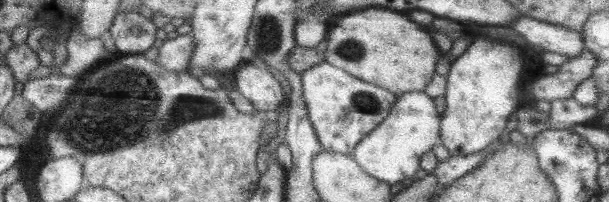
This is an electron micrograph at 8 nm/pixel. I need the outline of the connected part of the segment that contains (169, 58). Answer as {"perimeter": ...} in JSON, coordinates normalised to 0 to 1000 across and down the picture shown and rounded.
{"perimeter":[[[314,158],[291,173],[286,193],[271,193],[259,233],[255,302],[271,361],[297,361],[307,351],[310,292],[319,243],[319,183]]]}

